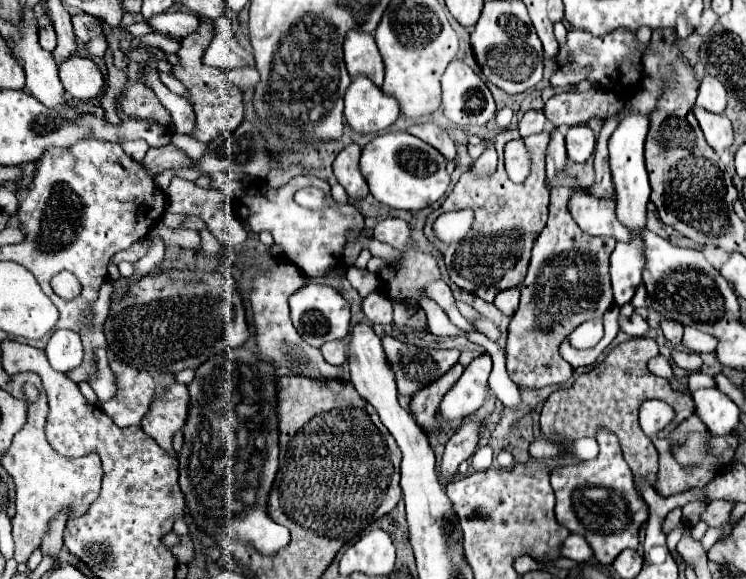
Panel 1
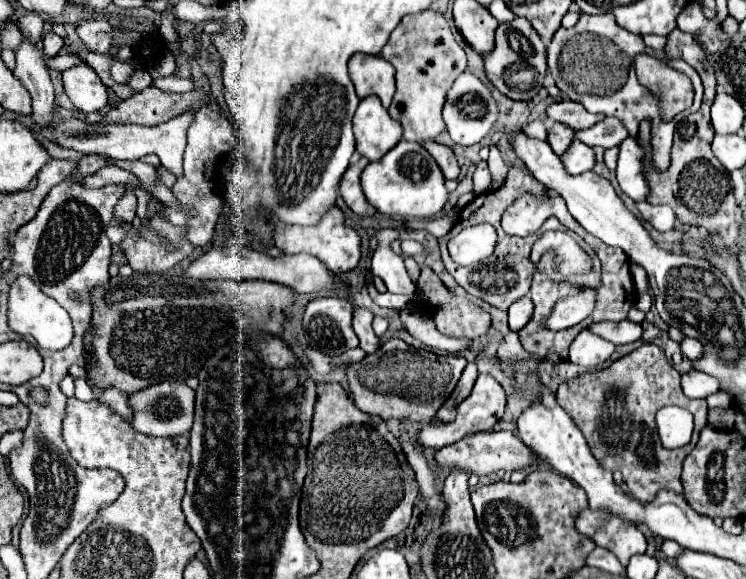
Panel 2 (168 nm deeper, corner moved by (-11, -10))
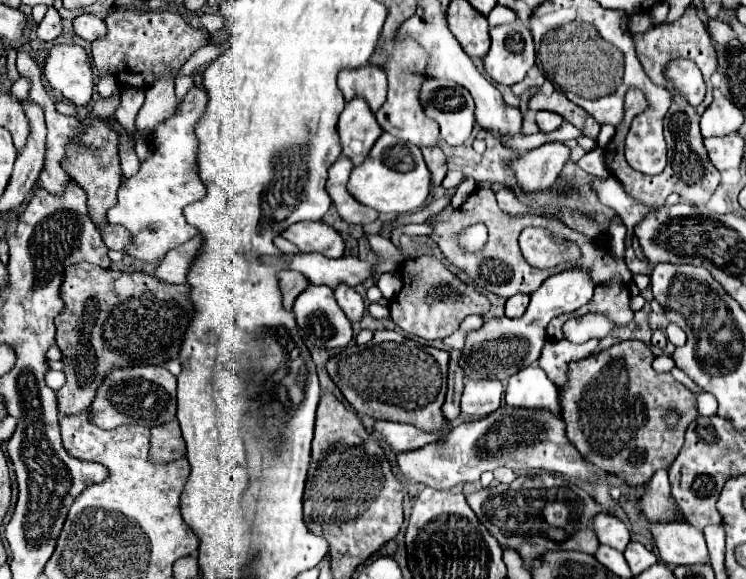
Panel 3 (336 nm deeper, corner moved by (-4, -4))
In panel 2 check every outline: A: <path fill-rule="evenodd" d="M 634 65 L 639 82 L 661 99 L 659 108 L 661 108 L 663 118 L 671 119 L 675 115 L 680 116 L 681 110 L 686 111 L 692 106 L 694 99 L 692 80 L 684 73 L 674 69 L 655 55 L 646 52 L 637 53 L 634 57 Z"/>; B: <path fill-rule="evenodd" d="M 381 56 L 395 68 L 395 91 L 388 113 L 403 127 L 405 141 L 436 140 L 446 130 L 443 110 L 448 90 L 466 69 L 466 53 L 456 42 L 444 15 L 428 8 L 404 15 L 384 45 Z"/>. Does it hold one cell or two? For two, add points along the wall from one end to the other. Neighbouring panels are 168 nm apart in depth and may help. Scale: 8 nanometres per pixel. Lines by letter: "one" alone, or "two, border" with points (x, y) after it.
A: one
B: one

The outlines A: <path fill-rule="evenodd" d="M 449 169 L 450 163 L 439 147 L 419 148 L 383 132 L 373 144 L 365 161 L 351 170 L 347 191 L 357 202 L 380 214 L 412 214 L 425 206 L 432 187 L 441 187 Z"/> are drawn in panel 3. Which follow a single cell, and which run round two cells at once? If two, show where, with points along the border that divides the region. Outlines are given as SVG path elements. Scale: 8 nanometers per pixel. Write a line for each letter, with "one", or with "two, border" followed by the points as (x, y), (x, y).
A: two, border (421, 148), (420, 151), (430, 175), (430, 183), (433, 186)

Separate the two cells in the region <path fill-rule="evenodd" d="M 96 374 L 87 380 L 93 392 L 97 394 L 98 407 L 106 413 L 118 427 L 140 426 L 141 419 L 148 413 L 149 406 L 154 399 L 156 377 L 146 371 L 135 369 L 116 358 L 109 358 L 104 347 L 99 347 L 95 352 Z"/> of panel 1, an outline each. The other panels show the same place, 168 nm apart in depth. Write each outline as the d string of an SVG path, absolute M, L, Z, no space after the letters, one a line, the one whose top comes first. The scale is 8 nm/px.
M99 347L95 352L96 374L87 380L93 392L97 394L98 402L112 400L116 397L116 377L109 367L109 354L104 347Z
M109 358L109 367L116 377L116 397L98 402L98 407L118 427L140 426L154 399L156 377L116 358Z

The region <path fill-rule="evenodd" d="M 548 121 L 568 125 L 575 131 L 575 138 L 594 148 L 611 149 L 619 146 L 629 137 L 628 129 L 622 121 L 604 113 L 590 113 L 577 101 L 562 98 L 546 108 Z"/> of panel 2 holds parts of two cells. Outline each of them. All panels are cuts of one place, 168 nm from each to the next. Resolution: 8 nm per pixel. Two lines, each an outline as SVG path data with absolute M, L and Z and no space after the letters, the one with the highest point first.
M562 98L546 108L548 121L568 125L575 132L588 129L605 119L604 113L590 113L577 101Z
M605 116L605 119L596 125L575 132L575 138L592 148L600 146L604 149L611 149L614 146L619 146L627 137L629 137L629 132L624 123L612 116Z

